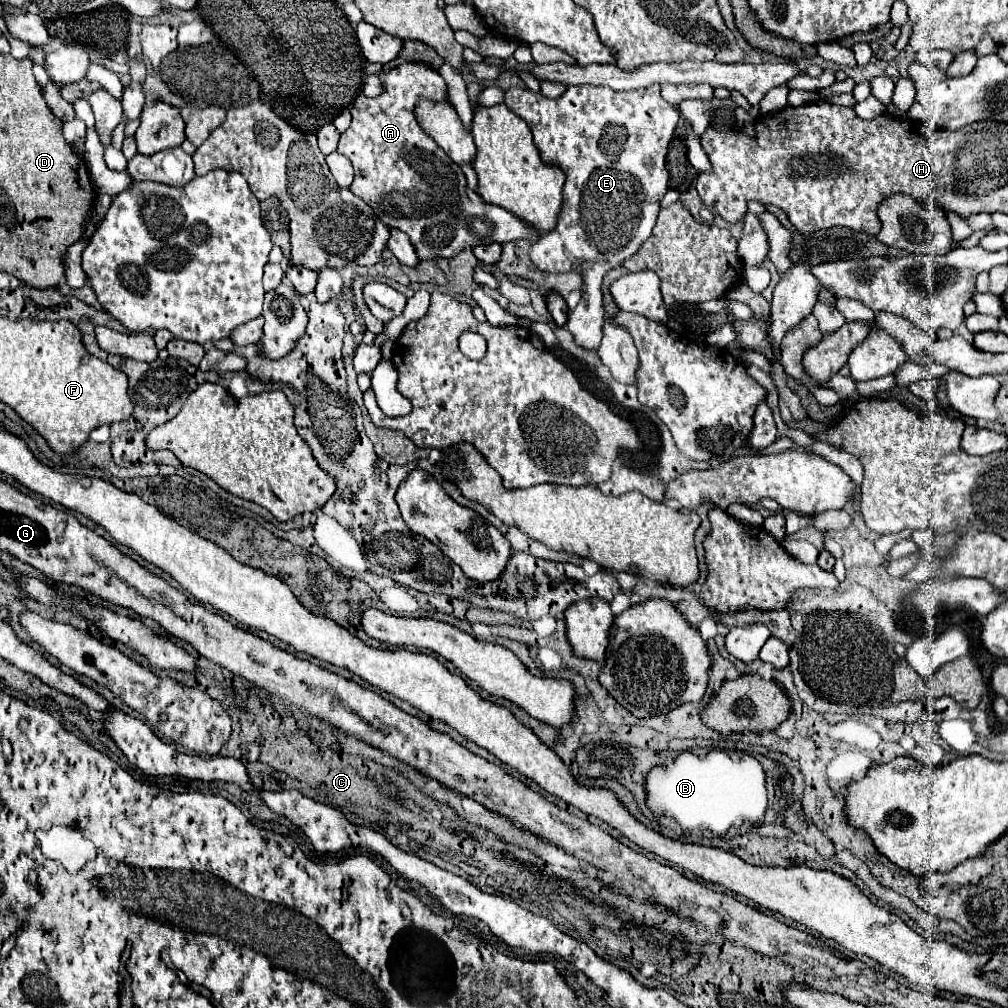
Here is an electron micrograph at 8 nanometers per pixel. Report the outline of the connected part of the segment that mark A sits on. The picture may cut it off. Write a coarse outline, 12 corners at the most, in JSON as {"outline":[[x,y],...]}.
{"outline":[[406,62],[358,95],[350,192],[418,258],[540,234],[468,194],[414,122],[442,76]]}

